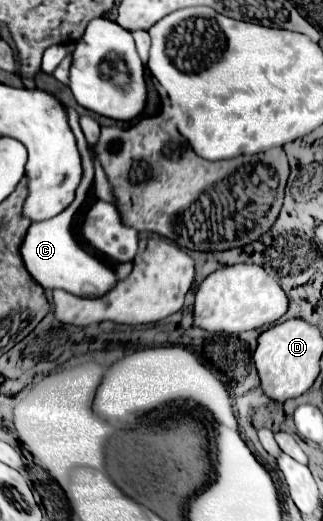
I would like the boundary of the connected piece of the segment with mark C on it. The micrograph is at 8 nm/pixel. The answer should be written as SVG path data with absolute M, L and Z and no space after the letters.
M81 156L81 162L83 162L83 178L81 178L79 188L75 192L75 200L63 212L59 212L59 216L53 216L51 220L41 220L41 222L31 224L19 252L21 252L21 258L25 262L27 272L43 288L49 288L49 290L61 288L61 290L67 290L67 292L75 290L73 292L75 296L97 298L97 296L103 296L105 292L109 292L115 286L117 276L115 276L113 268L107 268L101 260L95 258L93 252L85 250L85 246L81 246L81 242L71 232L73 216L81 208L81 204L85 202L85 196L89 192L91 182L93 182L93 158Z

